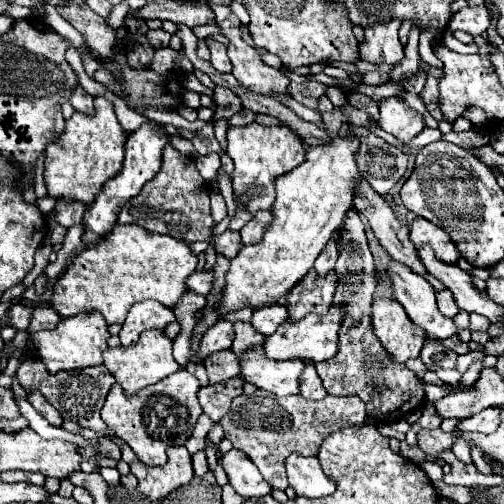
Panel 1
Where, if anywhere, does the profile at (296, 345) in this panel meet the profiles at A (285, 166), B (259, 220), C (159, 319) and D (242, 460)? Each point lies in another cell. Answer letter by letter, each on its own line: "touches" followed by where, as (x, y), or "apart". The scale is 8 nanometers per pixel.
A: apart
B: apart
C: apart
D: apart

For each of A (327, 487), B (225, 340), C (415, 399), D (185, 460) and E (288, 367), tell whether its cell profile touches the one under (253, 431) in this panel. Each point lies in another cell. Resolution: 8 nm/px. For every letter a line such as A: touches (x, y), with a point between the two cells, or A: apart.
A: touches (288, 457)
B: apart
C: touches (364, 406)
D: apart
E: touches (277, 394)

